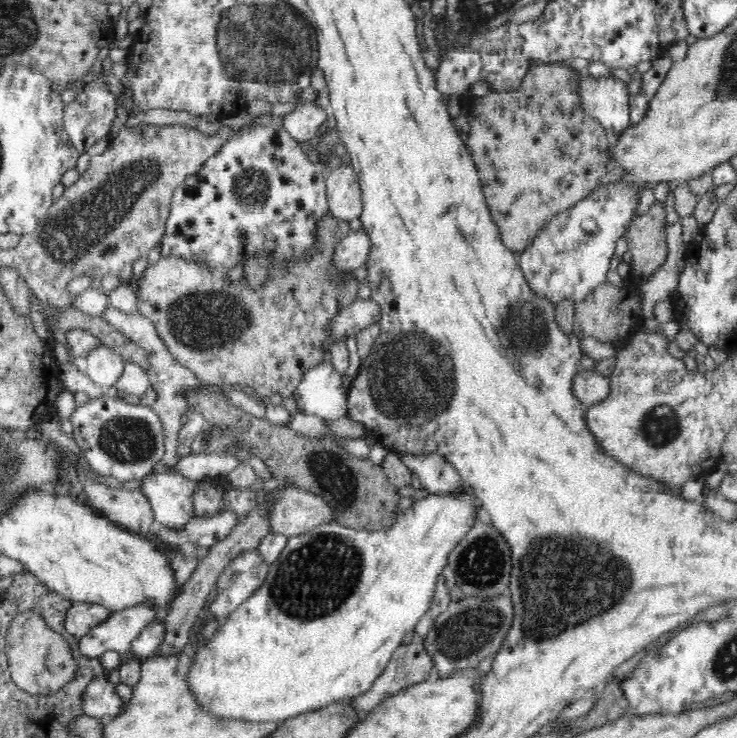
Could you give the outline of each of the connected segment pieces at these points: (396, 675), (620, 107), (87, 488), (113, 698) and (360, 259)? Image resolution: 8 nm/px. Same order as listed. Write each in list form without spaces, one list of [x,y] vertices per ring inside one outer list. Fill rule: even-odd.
[[[415,639],[410,644],[400,645],[370,691],[352,700],[360,718],[374,711],[387,697],[394,697],[407,686],[426,681],[432,666],[434,659],[426,651],[423,640]]]
[[[581,76],[583,106],[589,116],[596,118],[608,136],[616,137],[631,124],[631,96],[628,86],[614,77]]]
[[[90,478],[82,479],[82,484],[90,506],[102,517],[145,537],[155,529],[154,509],[142,488],[111,488],[106,483],[92,482]]]
[[[104,676],[95,677],[86,689],[83,699],[86,715],[96,719],[114,719],[125,712],[124,700],[116,694],[116,688]]]
[[[364,229],[348,231],[336,248],[334,263],[342,271],[356,270],[366,265],[370,256],[370,233]]]

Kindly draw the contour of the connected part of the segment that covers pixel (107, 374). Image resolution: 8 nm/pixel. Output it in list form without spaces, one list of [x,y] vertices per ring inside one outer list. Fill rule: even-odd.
[[[102,344],[87,357],[86,372],[103,390],[115,386],[124,374],[125,361],[117,352]]]

